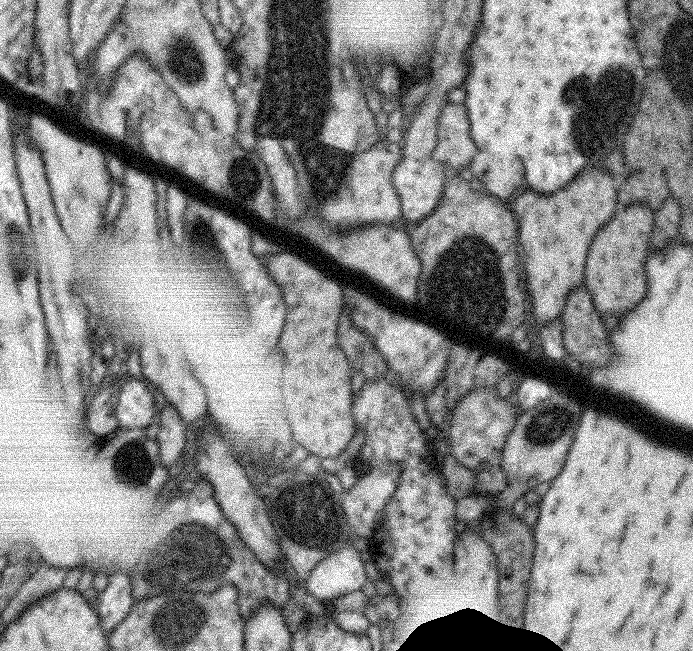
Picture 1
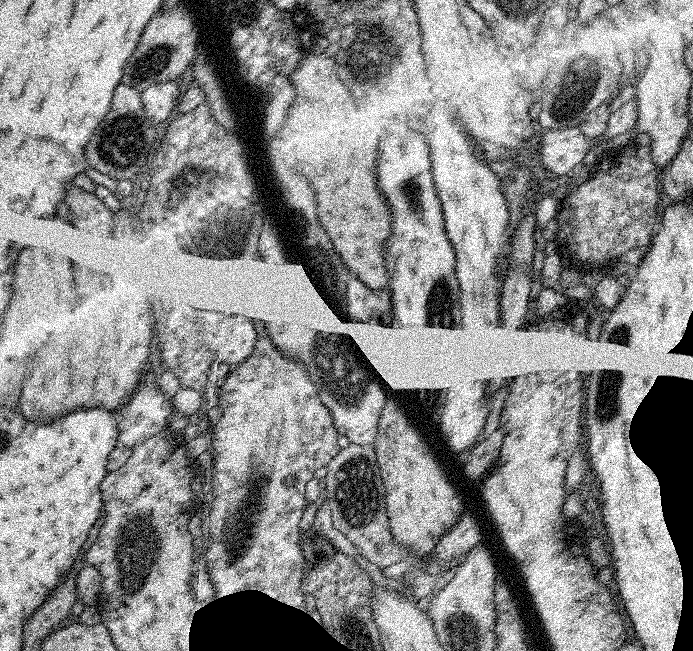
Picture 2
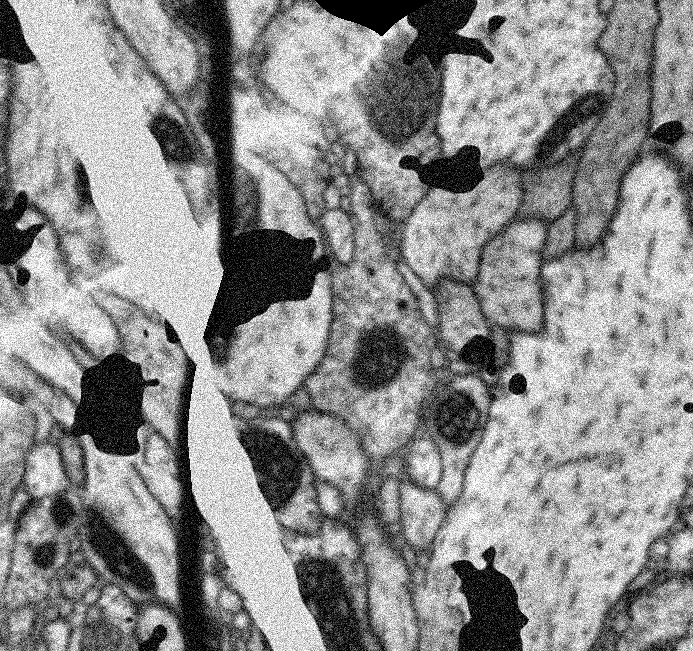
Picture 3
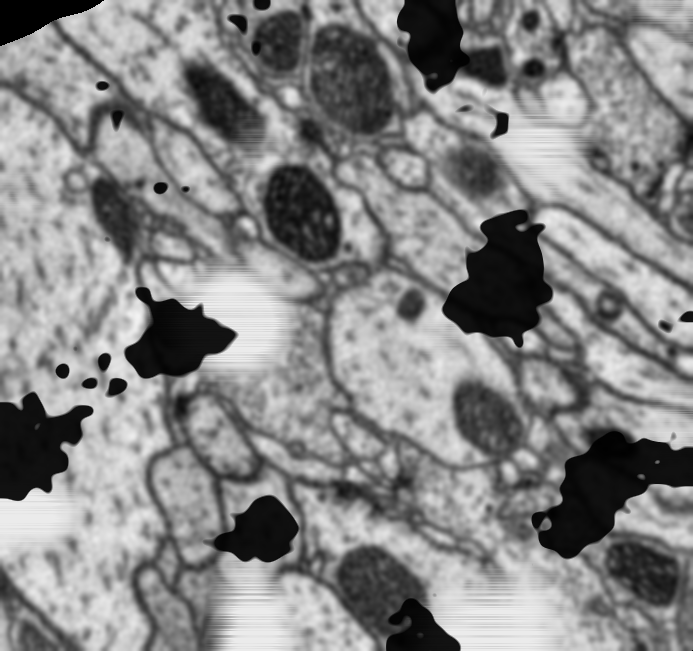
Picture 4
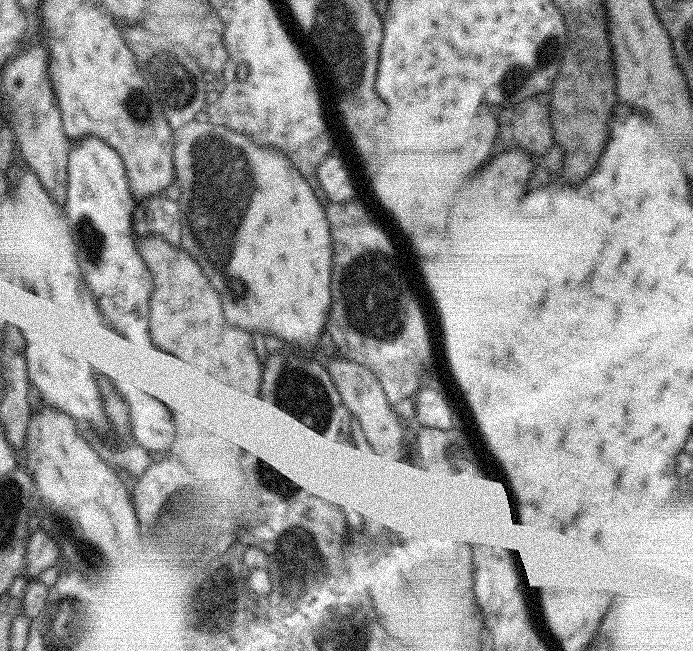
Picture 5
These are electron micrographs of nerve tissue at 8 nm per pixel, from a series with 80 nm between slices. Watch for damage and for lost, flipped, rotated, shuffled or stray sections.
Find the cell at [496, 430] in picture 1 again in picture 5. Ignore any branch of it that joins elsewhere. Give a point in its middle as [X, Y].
[361, 394]

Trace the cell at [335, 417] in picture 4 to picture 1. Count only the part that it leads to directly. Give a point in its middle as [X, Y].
[419, 178]

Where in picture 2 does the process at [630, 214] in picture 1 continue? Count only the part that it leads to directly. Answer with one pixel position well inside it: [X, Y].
[44, 286]

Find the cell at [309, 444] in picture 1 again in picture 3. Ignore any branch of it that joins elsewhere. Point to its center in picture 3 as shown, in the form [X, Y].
[170, 400]

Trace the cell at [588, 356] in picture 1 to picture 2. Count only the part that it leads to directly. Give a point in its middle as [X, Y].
[92, 218]

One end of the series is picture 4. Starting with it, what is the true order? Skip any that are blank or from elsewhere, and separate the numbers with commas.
4, 3, 5, 2, 1

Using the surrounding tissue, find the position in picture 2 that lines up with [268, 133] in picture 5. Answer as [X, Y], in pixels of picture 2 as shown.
[290, 401]

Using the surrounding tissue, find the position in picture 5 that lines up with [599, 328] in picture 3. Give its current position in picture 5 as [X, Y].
[578, 239]

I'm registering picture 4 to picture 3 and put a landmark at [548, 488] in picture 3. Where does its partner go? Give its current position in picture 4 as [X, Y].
[59, 315]

